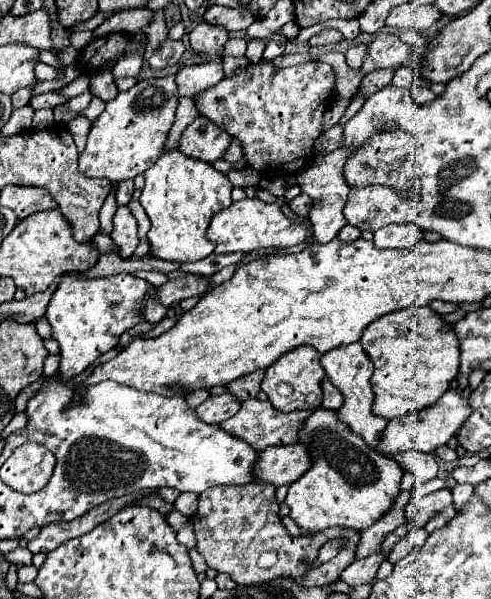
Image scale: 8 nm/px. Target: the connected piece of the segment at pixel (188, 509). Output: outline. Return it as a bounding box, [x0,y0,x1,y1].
[174,492,198,517]

